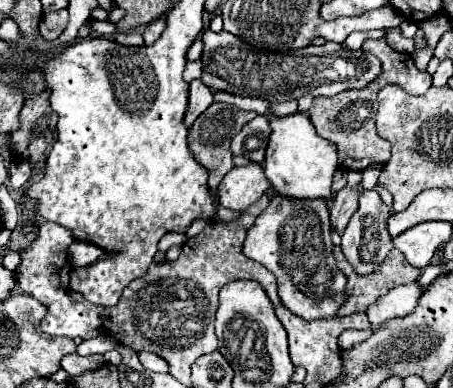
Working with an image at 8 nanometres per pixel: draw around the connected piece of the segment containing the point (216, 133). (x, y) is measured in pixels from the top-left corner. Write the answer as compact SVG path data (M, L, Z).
M213 103L205 113L201 113L193 127L189 129L189 149L193 151L195 159L209 171L209 187L215 191L217 185L221 183L221 179L235 167L233 165L233 155L229 151L231 139L241 131L241 127L245 123L249 123L255 117L255 113L247 113L241 109L235 109L235 105L227 105L227 103Z

